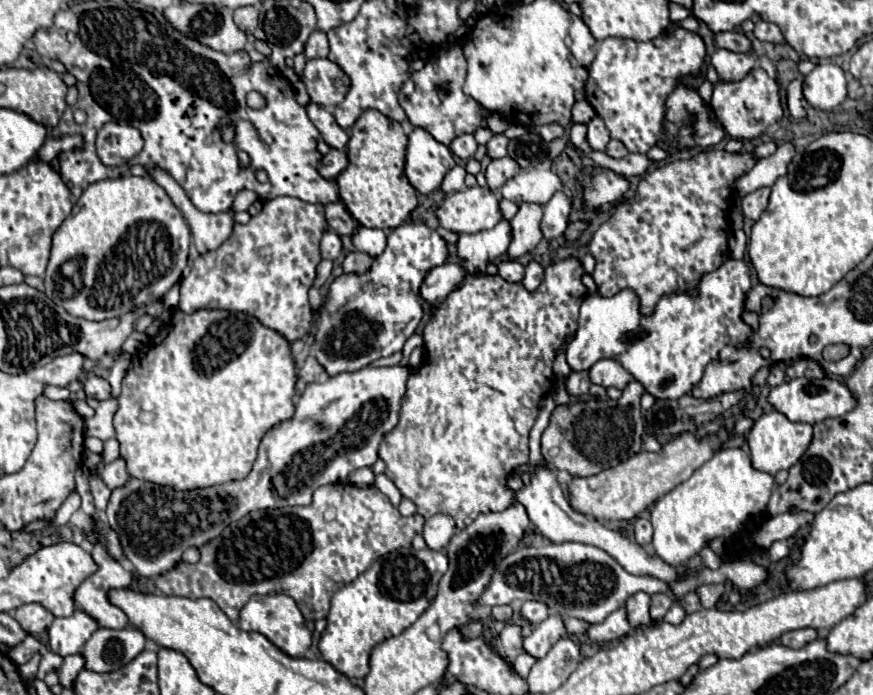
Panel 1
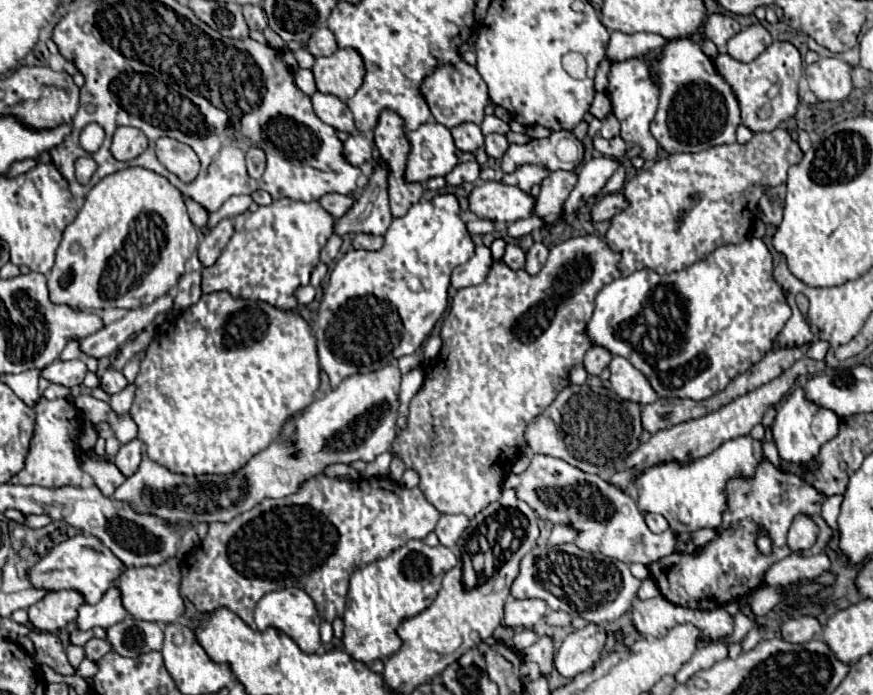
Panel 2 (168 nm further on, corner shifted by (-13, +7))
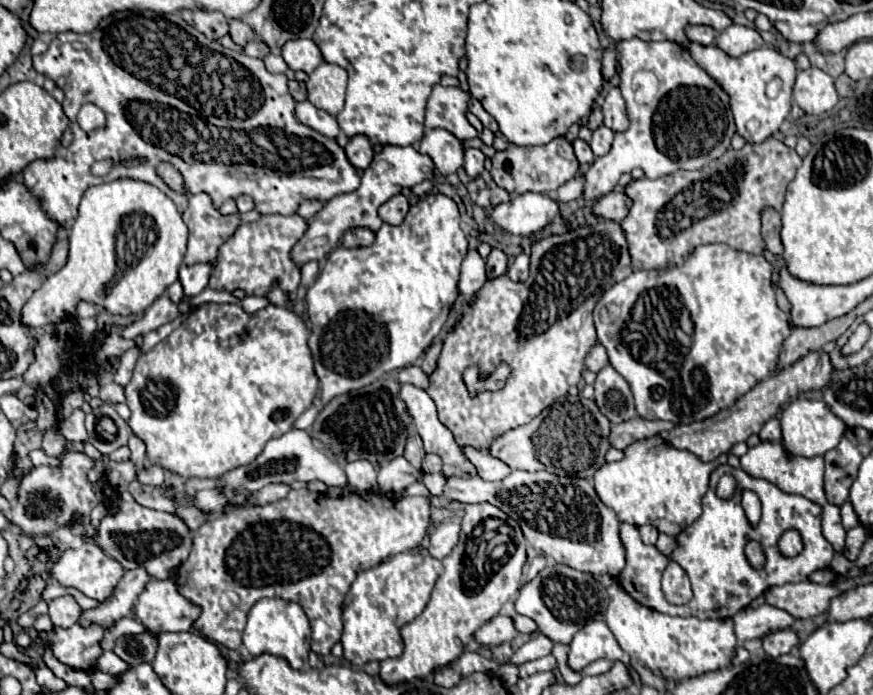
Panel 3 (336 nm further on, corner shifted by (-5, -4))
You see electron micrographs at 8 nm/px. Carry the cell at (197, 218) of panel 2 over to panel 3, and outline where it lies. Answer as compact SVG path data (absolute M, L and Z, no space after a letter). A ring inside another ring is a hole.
M207 192L189 196L183 222L189 228L185 264L215 264L219 246L229 240L229 236L233 236L237 226L243 224L239 212L225 216L213 208L211 196Z

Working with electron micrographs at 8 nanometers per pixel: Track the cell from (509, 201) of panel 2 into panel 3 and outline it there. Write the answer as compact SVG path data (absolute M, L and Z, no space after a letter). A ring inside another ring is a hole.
M525 192L507 204L495 206L491 220L505 232L529 236L545 228L559 214L559 202L547 194Z

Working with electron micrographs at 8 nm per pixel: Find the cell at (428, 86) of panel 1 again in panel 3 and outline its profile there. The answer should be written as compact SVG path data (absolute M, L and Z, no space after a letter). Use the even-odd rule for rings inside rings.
M441 84L433 86L425 108L425 128L443 128L459 140L475 138L477 130L465 116L467 98L469 94L461 88L445 88Z

